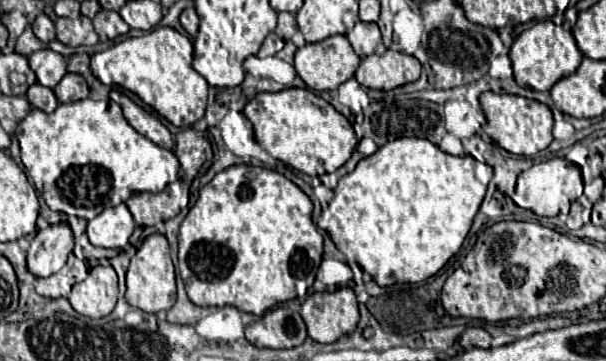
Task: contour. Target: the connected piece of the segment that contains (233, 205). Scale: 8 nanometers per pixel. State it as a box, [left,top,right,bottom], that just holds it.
[178,166,323,316]

